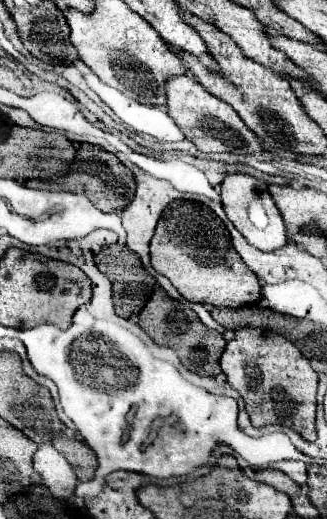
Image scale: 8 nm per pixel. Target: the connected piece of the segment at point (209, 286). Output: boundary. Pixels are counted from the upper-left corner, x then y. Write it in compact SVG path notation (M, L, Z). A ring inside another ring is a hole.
M175 200L163 210L151 240L151 266L169 278L177 292L189 302L217 308L241 308L255 304L261 298L257 276L235 252L229 230L211 208L199 202Z

